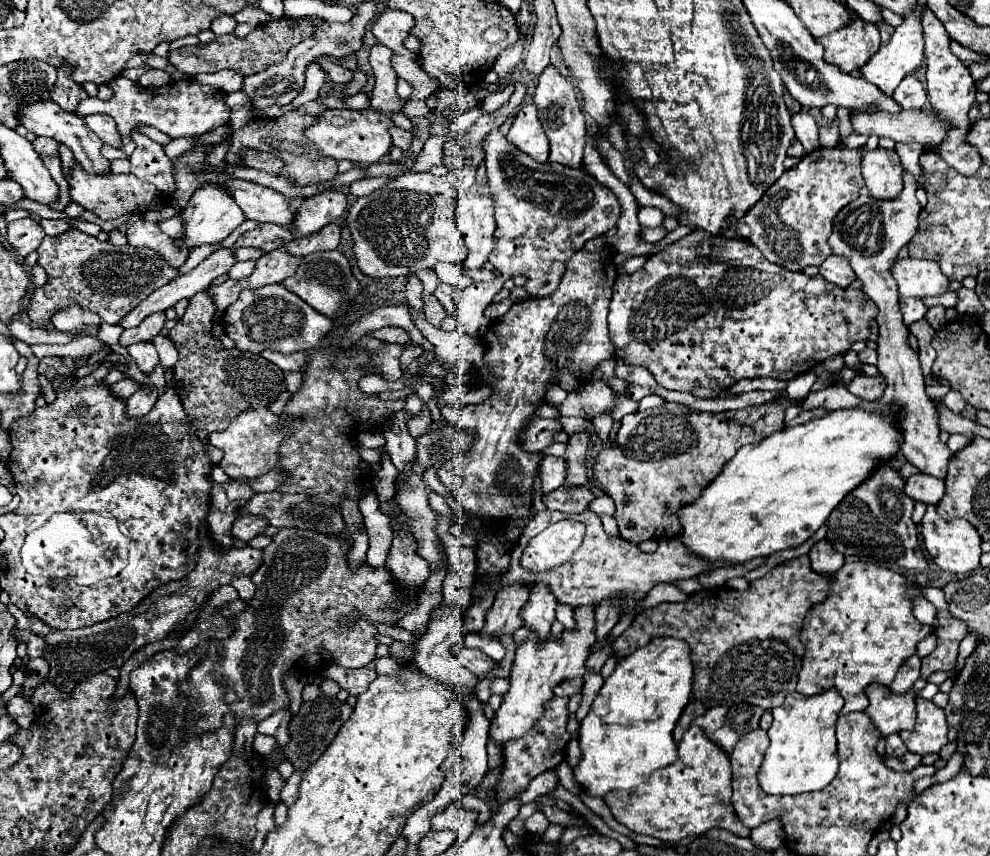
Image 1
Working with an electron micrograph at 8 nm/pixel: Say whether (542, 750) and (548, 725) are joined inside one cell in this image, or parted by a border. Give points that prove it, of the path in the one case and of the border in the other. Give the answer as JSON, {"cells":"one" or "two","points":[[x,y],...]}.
{"cells":"one","points":[[551,749]]}

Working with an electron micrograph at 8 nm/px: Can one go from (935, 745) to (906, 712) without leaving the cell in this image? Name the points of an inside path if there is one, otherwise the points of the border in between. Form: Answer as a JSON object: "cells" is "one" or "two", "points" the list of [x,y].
{"cells":"two","points":[[900,734],[902,731],[905,730],[914,730],[917,717],[917,697]]}

